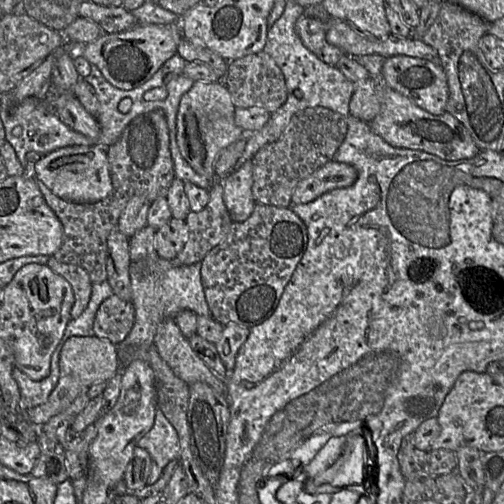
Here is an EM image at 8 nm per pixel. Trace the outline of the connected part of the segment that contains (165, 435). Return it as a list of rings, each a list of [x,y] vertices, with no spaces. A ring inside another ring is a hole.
[[[158,407],[152,428],[138,440],[137,445],[145,449],[152,459],[147,485],[154,484],[160,478],[165,466],[180,455],[178,434]]]

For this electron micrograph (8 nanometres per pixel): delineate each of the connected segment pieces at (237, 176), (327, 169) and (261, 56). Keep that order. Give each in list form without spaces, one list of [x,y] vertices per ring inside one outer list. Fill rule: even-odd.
[[[252,159],[239,165],[223,181],[223,201],[233,222],[243,222],[252,214],[256,201],[252,194]]]
[[[331,159],[297,184],[291,205],[308,203],[331,190],[349,187],[357,177],[357,170],[352,165]]]
[[[263,50],[228,61],[227,73],[222,82],[228,89],[235,108],[263,108],[273,113],[287,99],[287,88],[282,71]]]

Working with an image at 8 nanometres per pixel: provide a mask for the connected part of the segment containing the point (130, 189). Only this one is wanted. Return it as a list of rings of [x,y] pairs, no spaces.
[[[157,109],[133,119],[120,138],[107,147],[107,157],[113,189],[105,199],[96,203],[74,203],[63,200],[37,177],[32,178],[63,227],[62,244],[53,257],[60,262],[84,268],[92,283],[107,281],[107,238],[117,226],[129,200],[134,196],[144,196],[152,202],[157,197],[165,197],[172,181],[176,178],[164,112]]]

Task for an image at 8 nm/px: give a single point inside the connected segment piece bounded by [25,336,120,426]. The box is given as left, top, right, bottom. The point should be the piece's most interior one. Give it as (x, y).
(84, 360)

